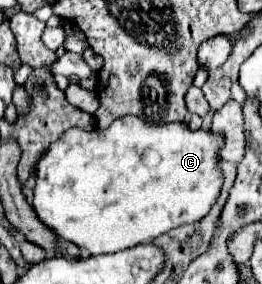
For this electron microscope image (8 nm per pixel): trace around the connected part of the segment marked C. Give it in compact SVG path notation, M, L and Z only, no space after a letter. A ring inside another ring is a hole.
M124 116L118 118L116 122L112 122L112 126L108 126L106 130L68 130L62 134L60 140L56 140L48 154L40 160L38 164L38 178L36 178L36 188L34 188L34 200L32 200L32 208L38 216L38 220L48 226L50 230L54 230L62 240L72 242L84 250L88 250L90 254L98 256L98 254L112 254L112 252L120 252L138 244L148 244L154 238L158 238L160 234L166 234L172 228L178 228L182 224L190 224L190 222L198 222L200 218L204 218L208 214L208 210L212 208L212 202L216 202L220 188L222 188L222 172L218 168L218 148L224 144L224 140L220 140L220 134L212 134L210 130L196 130L190 132L188 126L180 126L180 124L168 124L168 126L148 126L144 122L140 122L140 118L132 118L132 116Z

